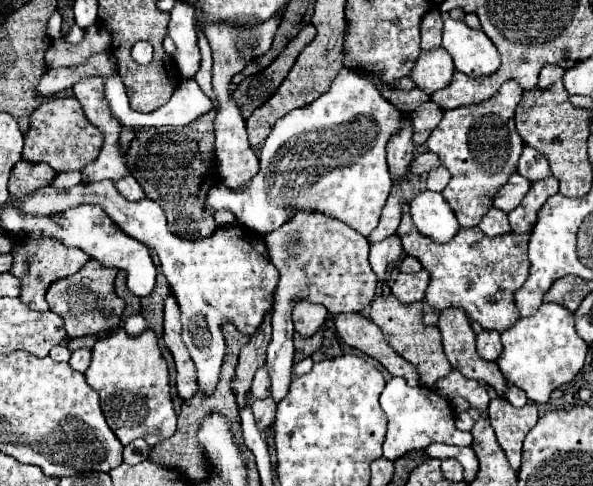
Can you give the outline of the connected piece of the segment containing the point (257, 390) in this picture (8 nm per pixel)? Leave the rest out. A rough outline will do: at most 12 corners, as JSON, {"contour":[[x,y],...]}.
{"contour":[[266,367],[258,369],[250,393],[254,399],[270,395]]}

